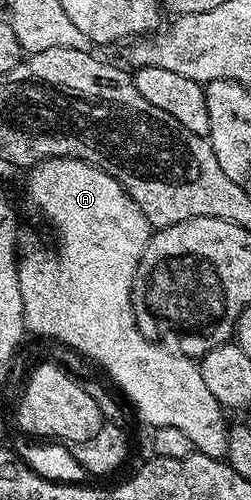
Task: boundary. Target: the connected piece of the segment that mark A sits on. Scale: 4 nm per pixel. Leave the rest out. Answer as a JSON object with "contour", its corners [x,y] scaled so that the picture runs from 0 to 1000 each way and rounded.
{"contour":[[[259,312],[239,316],[171,316],[139,322],[135,330],[116,334],[108,348],[120,350],[104,356],[104,396],[199,442],[199,452],[215,458],[219,472],[231,474],[231,494],[219,500],[195,500],[191,494],[163,492],[151,484],[92,482],[84,486],[80,506],[64,516],[64,538],[72,542],[80,600],[88,602],[88,642],[100,658],[116,666],[124,660],[127,666],[155,668],[167,676],[203,676],[207,682],[235,684],[239,690],[267,692],[271,698],[299,700],[303,706],[331,708],[343,716],[363,716],[486,778],[490,792],[534,810],[538,824],[566,834],[558,838],[578,850],[610,856],[633,852],[717,856],[717,864],[733,864],[733,872],[749,872],[749,880],[765,880],[785,906],[833,916],[880,918],[904,906],[916,880],[908,842],[900,844],[896,836],[904,830],[892,826],[888,812],[861,800],[861,792],[845,792],[845,784],[829,784],[829,768],[813,768],[813,752],[793,726],[777,718],[737,716],[725,708],[701,708],[689,700],[665,700],[661,694],[629,690],[625,684],[594,684],[550,660],[550,650],[534,638],[518,578],[526,576],[526,560],[550,534],[550,522],[606,466],[598,442],[574,432],[574,424],[558,424],[558,416],[534,406],[526,392],[510,392],[510,384],[486,374],[482,364],[462,362],[446,350],[414,344],[398,334],[375,332],[359,324],[339,324],[327,316],[271,316]]]}

